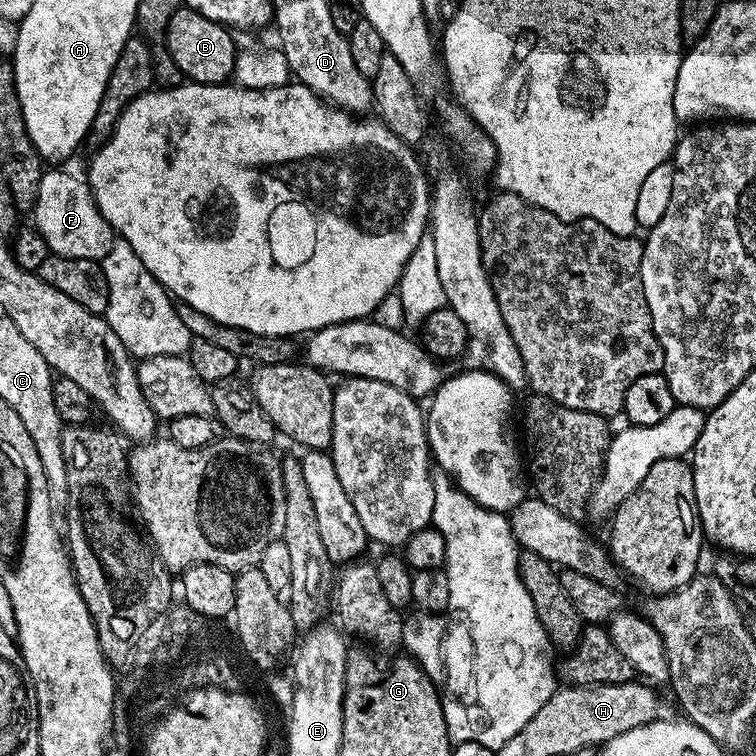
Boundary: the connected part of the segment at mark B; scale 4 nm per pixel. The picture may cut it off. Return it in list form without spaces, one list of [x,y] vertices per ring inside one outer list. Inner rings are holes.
[[[181,6],[168,23],[166,44],[173,62],[189,81],[198,84],[223,84],[232,75],[238,51],[238,45],[232,41],[232,36],[233,33],[223,24],[210,18],[202,18],[202,14]]]

